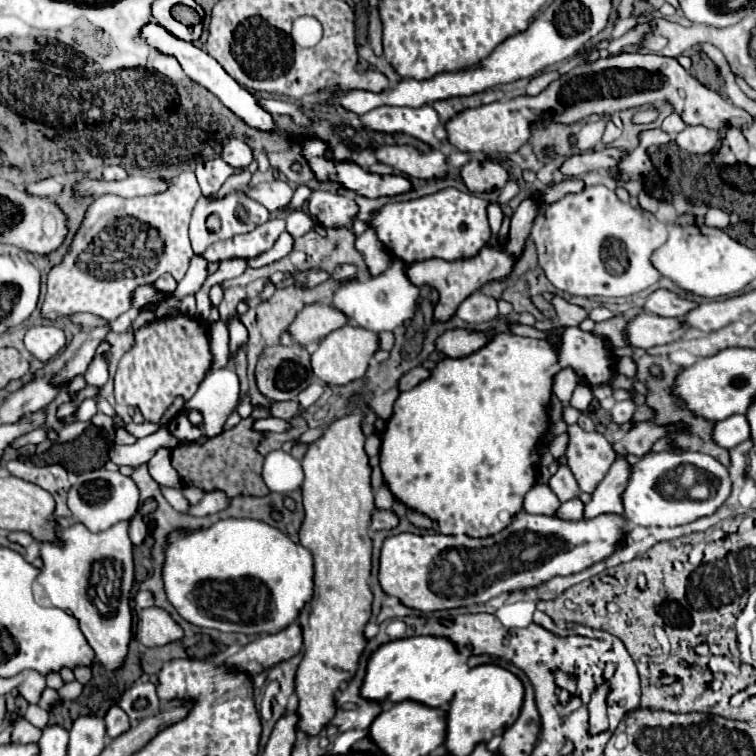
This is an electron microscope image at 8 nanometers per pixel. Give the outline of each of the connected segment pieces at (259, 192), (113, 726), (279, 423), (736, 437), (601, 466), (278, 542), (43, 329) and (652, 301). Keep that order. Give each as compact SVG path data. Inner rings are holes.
M283 180L263 182L263 184L257 184L257 186L251 186L251 188L245 186L243 190L245 190L245 194L249 194L249 198L261 202L269 212L283 208L293 196L293 188Z
M113 706L105 716L105 724L107 724L107 736L113 740L129 730L129 716L119 706Z
M259 418L253 422L255 432L283 432L287 428L289 428L289 422L279 418Z
M743 414L729 416L727 420L713 424L711 440L721 448L733 448L733 446L745 442L747 438L749 438L749 424Z
M571 424L567 434L567 466L573 472L579 488L591 494L607 474L609 466L615 462L615 452L599 432L585 432L579 424Z
M225 518L209 528L177 528L169 532L161 574L167 600L183 620L221 632L275 634L287 628L313 596L313 558L309 550L261 520Z
M33 326L25 334L25 348L41 362L51 360L65 346L65 334L55 326Z
M655 290L653 294L647 296L647 300L643 302L643 310L657 314L657 316L665 316L665 318L681 318L685 316L691 308L695 308L693 302L689 300L681 300L677 294L669 292L669 290Z

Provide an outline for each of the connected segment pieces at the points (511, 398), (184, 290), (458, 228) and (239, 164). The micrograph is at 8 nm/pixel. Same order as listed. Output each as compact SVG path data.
M567 328L563 332L563 346L559 352L555 352L551 348L549 342L545 340L535 340L535 338L523 338L523 336L513 336L513 334L497 334L495 338L491 338L489 344L485 344L481 350L477 350L475 354L467 356L467 358L445 358L437 364L435 370L431 370L431 378L427 378L425 382L421 382L419 386L415 386L409 392L401 392L397 402L395 402L395 410L391 420L387 422L387 430L383 436L383 444L381 444L381 470L383 470L383 478L385 484L389 486L389 490L393 492L393 496L397 500L401 500L403 504L407 504L409 508L429 516L431 520L439 522L439 530L443 534L467 534L471 538L487 538L493 536L497 532L501 532L505 526L511 524L513 516L523 510L523 496L525 492L533 486L535 482L535 466L539 462L539 446L545 440L545 432L549 430L549 420L547 420L547 404L549 404L549 396L551 396L551 378L557 370L571 366L583 384L589 386L597 386L597 384L607 384L613 376L613 358L609 354L609 350L605 348L605 340L591 334L591 332L583 332L579 328Z
M195 256L195 258L191 260L189 272L187 272L185 278L177 284L177 290L173 292L173 296L167 298L167 300L163 300L163 302L157 306L157 312L155 312L155 314L161 318L161 316L165 316L167 308L179 306L181 298L187 296L187 294L195 294L195 292L201 288L201 284L205 282L205 278L207 278L207 260L201 258L201 256Z
M445 188L435 194L427 194L407 202L391 202L373 212L369 226L375 230L379 242L385 250L403 260L405 264L441 258L441 260L461 260L473 258L491 238L491 228L487 222L487 206L491 200L461 192L457 188Z
M227 138L221 142L221 158L235 170L245 168L253 162L253 152L251 148L237 138Z

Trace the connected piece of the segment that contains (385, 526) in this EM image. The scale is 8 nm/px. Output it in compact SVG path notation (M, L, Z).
M375 510L371 516L371 530L391 530L399 524L393 510Z

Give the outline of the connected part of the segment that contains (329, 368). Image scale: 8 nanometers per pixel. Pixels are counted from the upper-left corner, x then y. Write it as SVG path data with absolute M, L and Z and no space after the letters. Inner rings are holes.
M343 326L339 330L333 330L329 336L325 336L317 350L311 354L311 368L313 368L313 374L323 380L325 384L329 386L343 386L343 384L349 384L357 378L363 378L365 376L365 370L369 366L369 360L371 356L375 354L377 350L377 334L375 332L369 332L365 328L359 328L359 326Z

